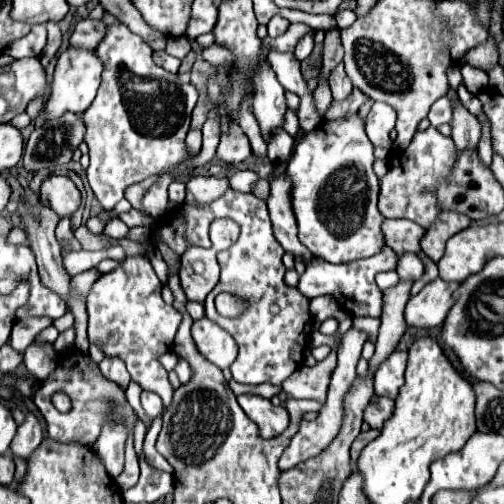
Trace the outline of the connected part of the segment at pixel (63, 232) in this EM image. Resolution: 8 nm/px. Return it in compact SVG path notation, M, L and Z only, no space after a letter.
M64 216L64 218L60 220L60 224L58 224L58 228L56 228L56 238L58 238L60 244L70 244L74 250L80 250L80 248L82 248L80 242L74 238L74 234L72 234L72 230L70 230L70 218L68 218L68 216Z

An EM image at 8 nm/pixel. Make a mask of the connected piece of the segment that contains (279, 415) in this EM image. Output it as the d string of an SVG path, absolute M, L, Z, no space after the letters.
M240 394L238 404L248 418L258 424L262 438L274 438L288 426L288 410L284 406L274 406L270 400L258 394Z

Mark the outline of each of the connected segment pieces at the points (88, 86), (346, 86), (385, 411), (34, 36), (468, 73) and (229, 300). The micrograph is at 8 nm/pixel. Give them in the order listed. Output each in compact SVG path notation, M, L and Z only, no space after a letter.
M74 46L64 50L60 54L56 70L54 70L52 92L50 92L46 106L44 106L46 108L44 120L60 118L64 112L84 112L96 96L96 90L100 86L100 74L102 74L102 62L98 60L98 56L94 56L94 50L74 48Z
M340 62L332 72L330 72L330 90L332 90L332 96L334 100L344 100L350 96L352 92L352 84L350 84L350 78L346 76L344 72L344 64Z
M380 398L376 404L368 404L364 410L364 422L368 422L372 428L382 430L382 424L390 418L390 412L394 412L394 400Z
M32 26L28 36L22 36L20 40L14 40L8 44L6 54L14 60L26 58L26 56L40 56L42 48L46 46L46 26Z
M462 66L462 82L464 86L472 92L472 94L478 94L482 88L488 86L488 74L484 70L478 70L478 68L470 68L470 66Z
M228 293L219 294L216 297L215 304L218 313L229 318L241 315L246 307L242 300L235 298Z

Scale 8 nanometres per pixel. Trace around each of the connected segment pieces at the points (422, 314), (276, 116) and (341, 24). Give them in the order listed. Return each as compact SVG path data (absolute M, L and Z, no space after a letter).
M442 278L428 282L416 296L406 304L406 324L412 328L434 328L442 326L448 310L454 304L454 290L460 284L450 284Z
M266 60L266 68L254 76L254 116L260 122L264 138L270 136L274 128L280 128L284 122L284 112L286 112L286 98L284 98L284 88L278 84L274 70L270 68L270 62Z
M343 10L335 15L337 26L339 29L347 28L351 26L357 19L354 11Z

